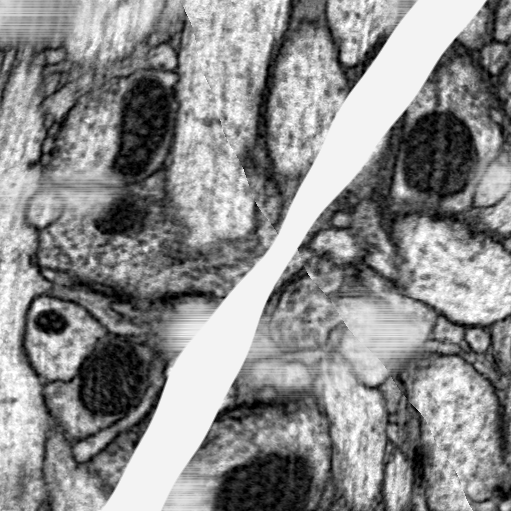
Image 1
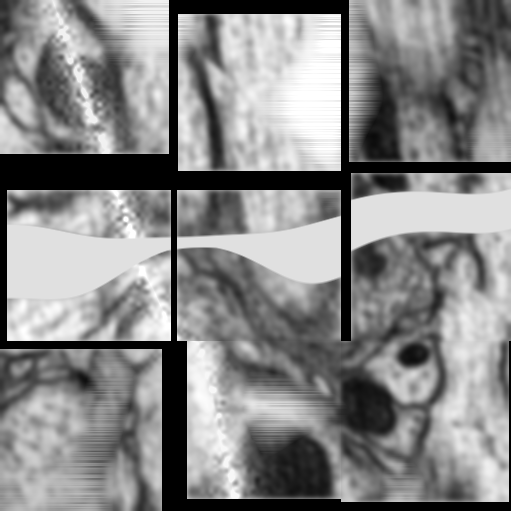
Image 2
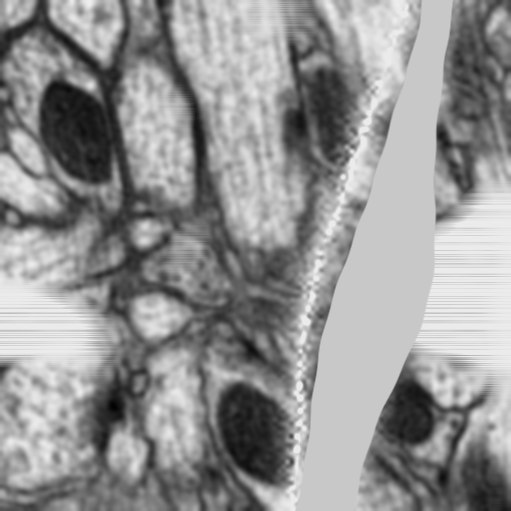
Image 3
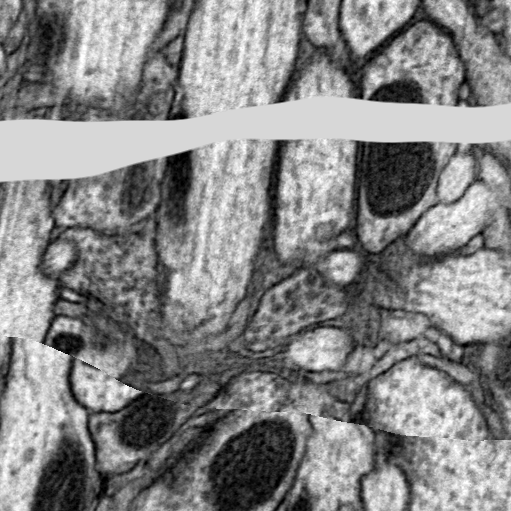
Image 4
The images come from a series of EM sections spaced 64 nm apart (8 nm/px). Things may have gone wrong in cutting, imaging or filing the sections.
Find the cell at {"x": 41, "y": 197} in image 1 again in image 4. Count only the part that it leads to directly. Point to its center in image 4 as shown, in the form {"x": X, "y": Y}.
{"x": 62, "y": 255}

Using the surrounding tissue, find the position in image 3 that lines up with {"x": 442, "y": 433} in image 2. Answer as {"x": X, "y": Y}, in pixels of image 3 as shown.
{"x": 477, "y": 435}

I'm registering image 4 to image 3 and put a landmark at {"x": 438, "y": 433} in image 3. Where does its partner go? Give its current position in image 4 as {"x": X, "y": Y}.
{"x": 113, "y": 436}

